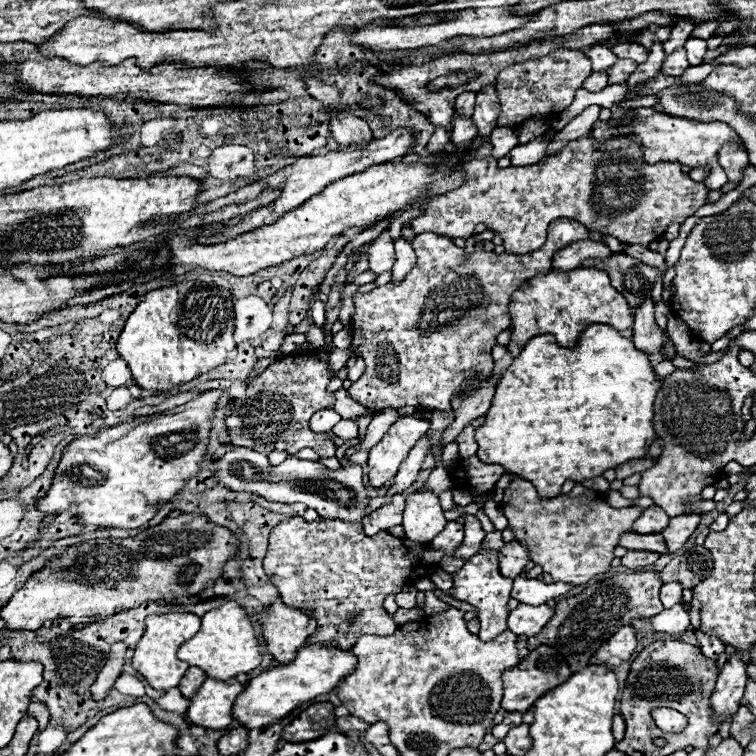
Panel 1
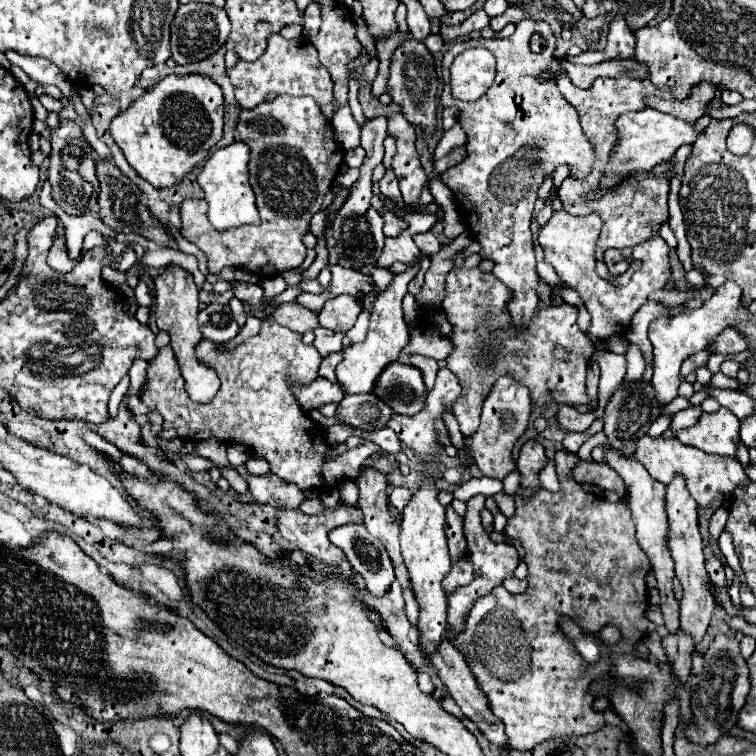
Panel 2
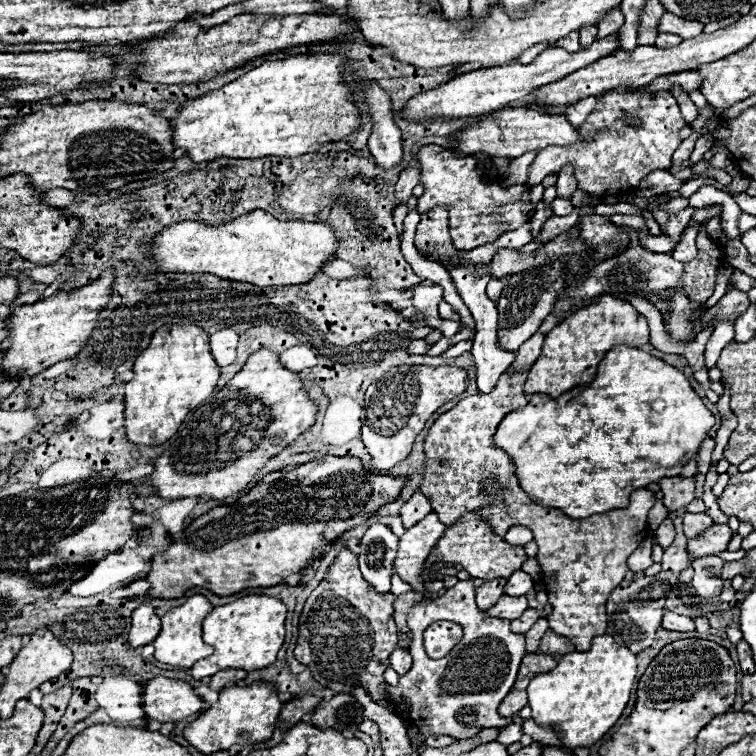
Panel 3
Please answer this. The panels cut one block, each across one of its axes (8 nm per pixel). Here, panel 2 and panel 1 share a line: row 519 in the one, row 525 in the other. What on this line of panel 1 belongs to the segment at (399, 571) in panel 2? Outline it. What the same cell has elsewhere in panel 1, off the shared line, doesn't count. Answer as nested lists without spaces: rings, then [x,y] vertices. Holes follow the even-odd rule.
[[[396,494],[390,504],[384,504],[378,510],[374,510],[372,514],[364,516],[364,520],[362,520],[364,534],[366,536],[374,536],[380,530],[388,530],[392,526],[398,526],[400,520],[402,520],[404,502],[406,502],[406,498],[402,494]]]

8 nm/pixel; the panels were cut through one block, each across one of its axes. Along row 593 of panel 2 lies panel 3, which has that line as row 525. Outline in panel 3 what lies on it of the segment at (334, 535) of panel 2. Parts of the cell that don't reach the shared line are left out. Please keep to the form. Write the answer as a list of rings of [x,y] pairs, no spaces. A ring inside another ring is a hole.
[[[372,524],[360,540],[362,576],[380,592],[390,590],[392,562],[396,558],[398,536],[384,524]]]

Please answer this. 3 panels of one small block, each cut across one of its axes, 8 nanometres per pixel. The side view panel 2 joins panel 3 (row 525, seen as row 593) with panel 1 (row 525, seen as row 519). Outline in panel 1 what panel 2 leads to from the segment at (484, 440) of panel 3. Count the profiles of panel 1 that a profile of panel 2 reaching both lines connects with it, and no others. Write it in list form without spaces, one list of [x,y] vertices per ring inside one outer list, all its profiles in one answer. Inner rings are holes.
[[[518,476],[504,490],[502,502],[501,510],[514,528],[516,540],[526,542],[534,564],[540,564],[554,582],[574,586],[586,584],[596,574],[610,570],[620,534],[632,530],[632,522],[642,514],[638,506],[612,508],[600,492],[584,488],[582,484],[576,484],[568,494],[542,500],[536,488]]]

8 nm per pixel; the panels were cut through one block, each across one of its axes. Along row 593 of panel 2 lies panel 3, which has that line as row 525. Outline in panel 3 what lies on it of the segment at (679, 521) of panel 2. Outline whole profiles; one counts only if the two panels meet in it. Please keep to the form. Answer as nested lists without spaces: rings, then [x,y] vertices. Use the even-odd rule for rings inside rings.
[[[686,512],[686,514],[684,514],[684,534],[686,534],[688,538],[698,536],[698,534],[704,532],[706,528],[710,528],[712,524],[714,524],[712,518],[710,518],[708,514],[704,514],[704,512],[700,512],[700,514],[690,514],[690,512]]]

